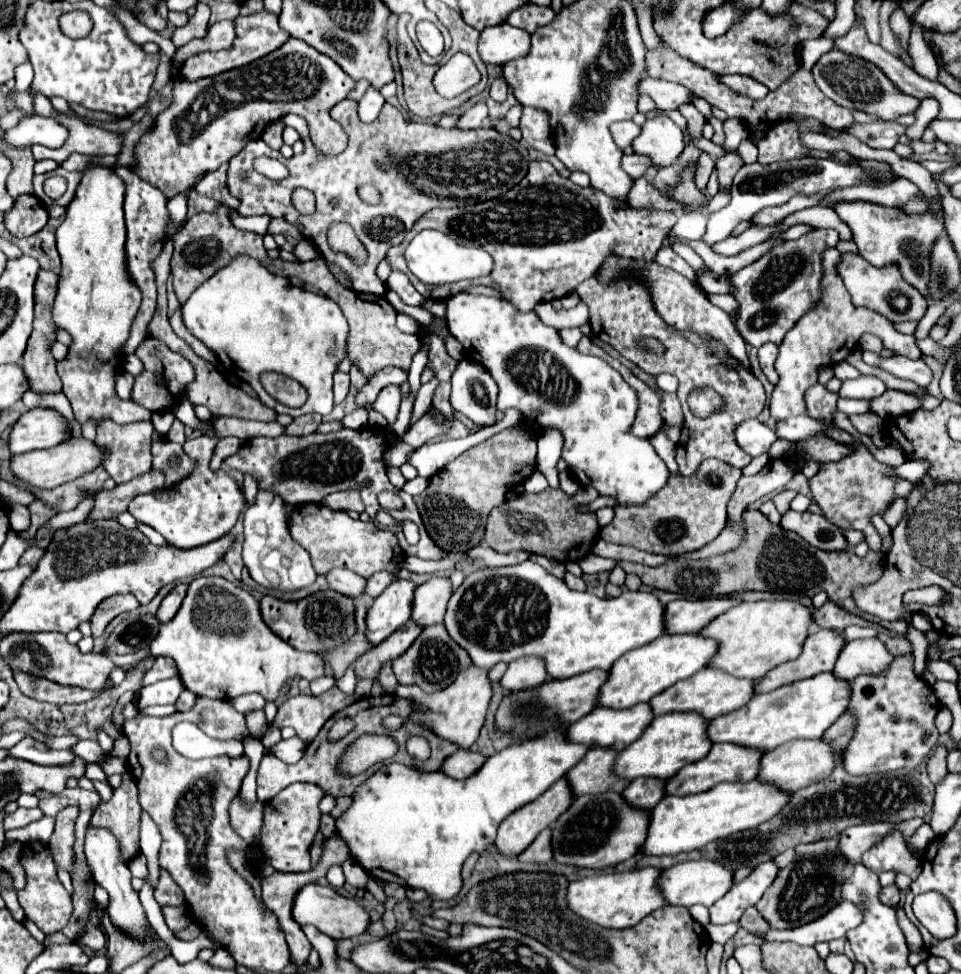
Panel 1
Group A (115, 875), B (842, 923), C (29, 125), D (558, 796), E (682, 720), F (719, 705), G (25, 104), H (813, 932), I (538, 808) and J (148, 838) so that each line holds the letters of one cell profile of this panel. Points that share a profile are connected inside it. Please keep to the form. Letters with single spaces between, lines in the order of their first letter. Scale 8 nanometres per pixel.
A
B H
C
D I
E
F
G
J

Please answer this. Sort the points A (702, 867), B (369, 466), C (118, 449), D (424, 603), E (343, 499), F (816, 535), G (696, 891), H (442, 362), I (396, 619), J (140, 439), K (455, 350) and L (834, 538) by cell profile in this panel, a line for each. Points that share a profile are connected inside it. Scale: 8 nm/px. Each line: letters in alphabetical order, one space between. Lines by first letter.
A G
B
C J
D
E
F L
H
I
K

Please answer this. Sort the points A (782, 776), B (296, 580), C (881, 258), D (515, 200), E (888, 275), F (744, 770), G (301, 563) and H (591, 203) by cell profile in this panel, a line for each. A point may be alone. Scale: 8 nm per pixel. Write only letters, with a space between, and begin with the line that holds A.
A
B G
C
D H
E
F

